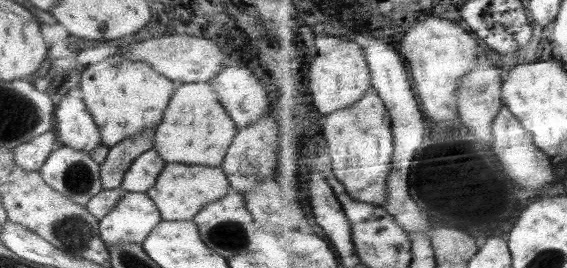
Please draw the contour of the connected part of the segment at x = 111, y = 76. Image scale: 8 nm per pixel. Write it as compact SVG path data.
M113 54L104 60L85 66L80 77L80 88L78 94L86 104L87 110L92 114L92 119L98 126L101 145L109 149L114 148L123 139L131 138L136 134L150 131L155 133L154 127L160 123L162 113L174 93L174 83L158 73L149 63L140 60L131 60L124 54Z

